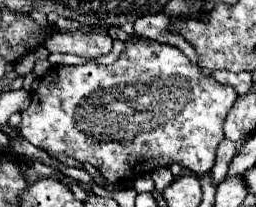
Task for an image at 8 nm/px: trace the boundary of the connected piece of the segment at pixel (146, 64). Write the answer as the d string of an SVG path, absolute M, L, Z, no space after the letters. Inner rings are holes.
M129 39L125 41L125 49L121 53L121 57L113 63L113 65L97 65L97 63L85 63L85 65L63 65L63 67L53 67L39 83L37 91L31 93L31 105L27 111L21 113L23 121L21 121L21 135L23 139L27 139L31 145L47 151L47 153L57 153L57 155L67 155L71 159L83 161L83 163L91 163L95 169L99 169L103 173L103 177L107 179L107 183L121 183L121 181L135 181L141 173L151 173L157 167L169 167L171 163L181 163L183 167L191 169L197 175L209 173L211 167L215 165L215 149L219 145L219 141L225 137L223 135L223 119L227 117L227 111L231 109L231 105L237 99L237 91L229 85L221 85L217 83L211 73L205 73L203 69L199 69L197 65L193 65L177 47L171 45L163 45L151 39Z

